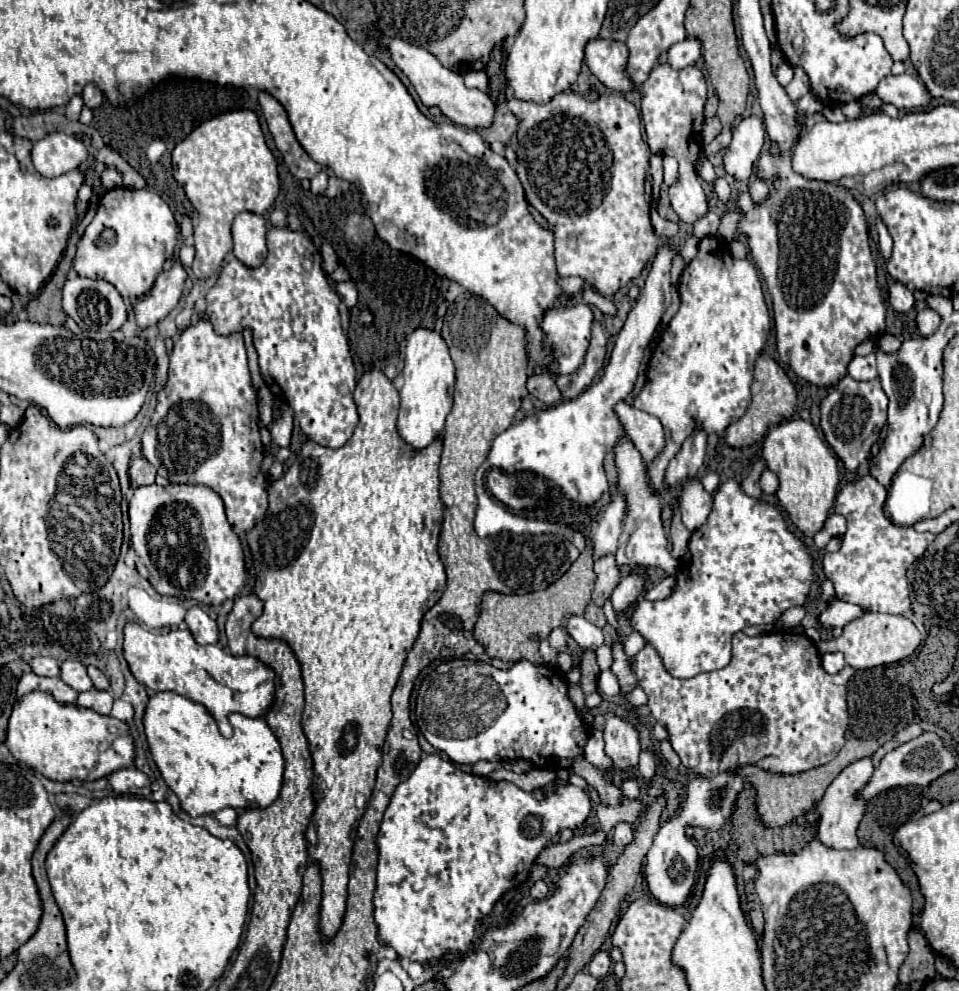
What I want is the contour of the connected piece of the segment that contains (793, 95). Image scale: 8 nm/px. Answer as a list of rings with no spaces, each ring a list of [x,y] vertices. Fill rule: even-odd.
[[[794,68],[794,78],[792,78],[792,82],[786,86],[786,92],[788,92],[788,96],[790,96],[792,102],[798,102],[804,94],[810,92],[808,76],[806,76],[806,72],[802,72],[802,68]]]

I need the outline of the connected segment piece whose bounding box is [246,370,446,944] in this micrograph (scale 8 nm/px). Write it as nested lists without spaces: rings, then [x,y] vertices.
[[[372,370],[368,374],[364,374],[354,390],[354,404],[358,408],[358,416],[360,422],[352,434],[352,438],[338,450],[332,448],[324,448],[316,442],[304,442],[302,450],[298,454],[298,460],[288,468],[288,472],[276,480],[270,482],[268,486],[268,510],[266,516],[252,528],[246,532],[246,544],[250,546],[252,554],[258,558],[260,562],[260,574],[256,576],[254,582],[254,594],[262,600],[264,604],[264,612],[262,616],[252,624],[252,632],[258,638],[266,638],[266,640],[284,640],[286,644],[290,644],[296,660],[300,662],[300,670],[302,670],[302,682],[304,682],[304,712],[302,712],[302,730],[308,738],[308,748],[312,754],[312,762],[314,762],[314,780],[312,780],[312,796],[314,796],[314,814],[310,818],[310,824],[306,828],[306,842],[308,842],[308,856],[310,862],[314,862],[320,872],[322,872],[322,906],[320,906],[320,936],[322,942],[330,942],[332,936],[340,930],[342,926],[342,918],[344,918],[344,910],[346,910],[346,886],[348,886],[348,872],[350,872],[350,858],[352,858],[352,844],[356,838],[356,826],[362,818],[360,810],[354,806],[354,798],[358,792],[362,792],[366,798],[370,798],[372,788],[374,788],[374,778],[376,778],[376,768],[382,760],[382,746],[385,742],[386,732],[392,720],[392,710],[390,710],[390,694],[396,686],[396,680],[400,676],[402,664],[406,660],[406,654],[410,652],[418,630],[420,630],[420,620],[426,614],[426,610],[430,610],[440,596],[444,594],[444,586],[446,586],[446,572],[444,572],[444,564],[438,556],[436,550],[436,542],[438,542],[438,534],[440,534],[440,526],[442,526],[442,502],[438,496],[438,464],[440,464],[440,452],[442,452],[442,440],[438,438],[434,444],[430,444],[430,448],[426,448],[426,452],[418,452],[418,456],[414,456],[414,452],[410,452],[410,448],[406,448],[406,444],[402,444],[402,440],[398,440],[398,432],[396,432],[396,416],[398,416],[398,392],[394,388],[394,384],[380,372],[380,370]]]

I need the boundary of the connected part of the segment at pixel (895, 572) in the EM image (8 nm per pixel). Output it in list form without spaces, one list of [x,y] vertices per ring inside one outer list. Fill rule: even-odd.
[[[874,476],[850,482],[838,492],[834,512],[846,518],[848,530],[842,536],[842,548],[834,554],[824,554],[824,572],[834,584],[836,598],[856,604],[862,610],[898,616],[910,610],[906,570],[926,552],[936,536],[932,532],[916,532],[914,526],[896,526],[884,514],[886,496],[888,490]]]

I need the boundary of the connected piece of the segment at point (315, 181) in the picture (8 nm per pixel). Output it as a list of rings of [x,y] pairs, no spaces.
[[[322,170],[318,176],[314,176],[314,178],[312,178],[310,192],[312,192],[312,194],[324,194],[326,184],[328,184],[328,174],[326,174],[326,170]]]

